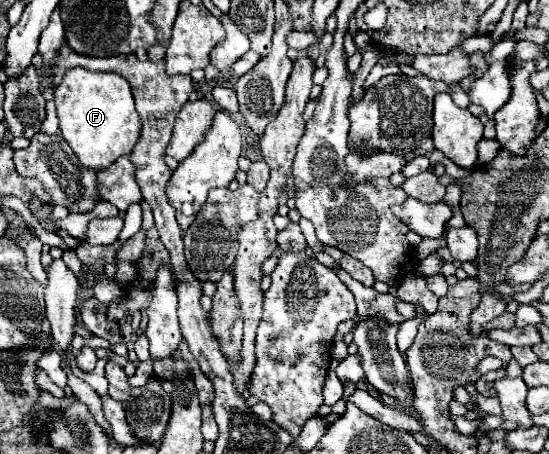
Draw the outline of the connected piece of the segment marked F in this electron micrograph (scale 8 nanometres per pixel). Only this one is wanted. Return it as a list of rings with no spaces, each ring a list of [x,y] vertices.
[[[72,68],[54,90],[54,102],[60,118],[60,134],[84,168],[96,172],[108,168],[120,156],[130,154],[140,138],[142,120],[134,108],[130,84],[120,74]]]

